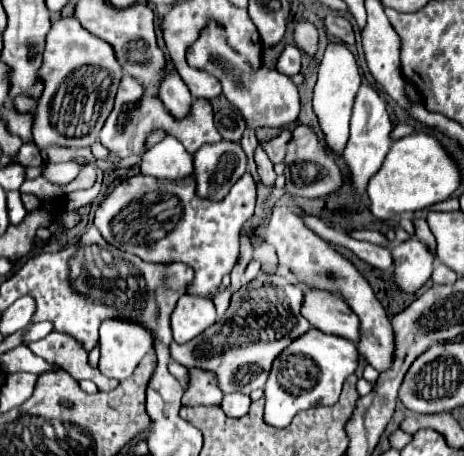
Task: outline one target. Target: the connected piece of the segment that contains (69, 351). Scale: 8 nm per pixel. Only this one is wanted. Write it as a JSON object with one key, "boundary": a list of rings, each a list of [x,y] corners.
{"boundary":[[[51,332],[49,336],[28,345],[30,350],[41,358],[60,364],[75,380],[93,380],[101,392],[113,390],[119,382],[103,376],[99,368],[89,366],[89,352],[73,336],[63,332]]]}

